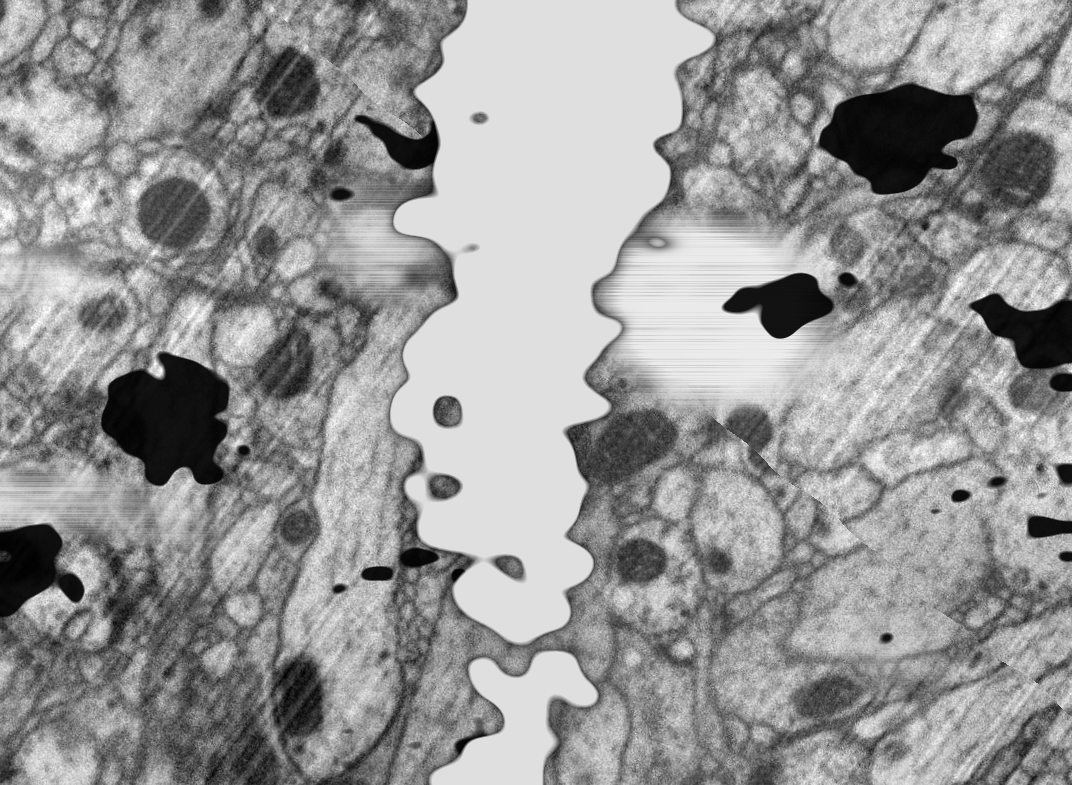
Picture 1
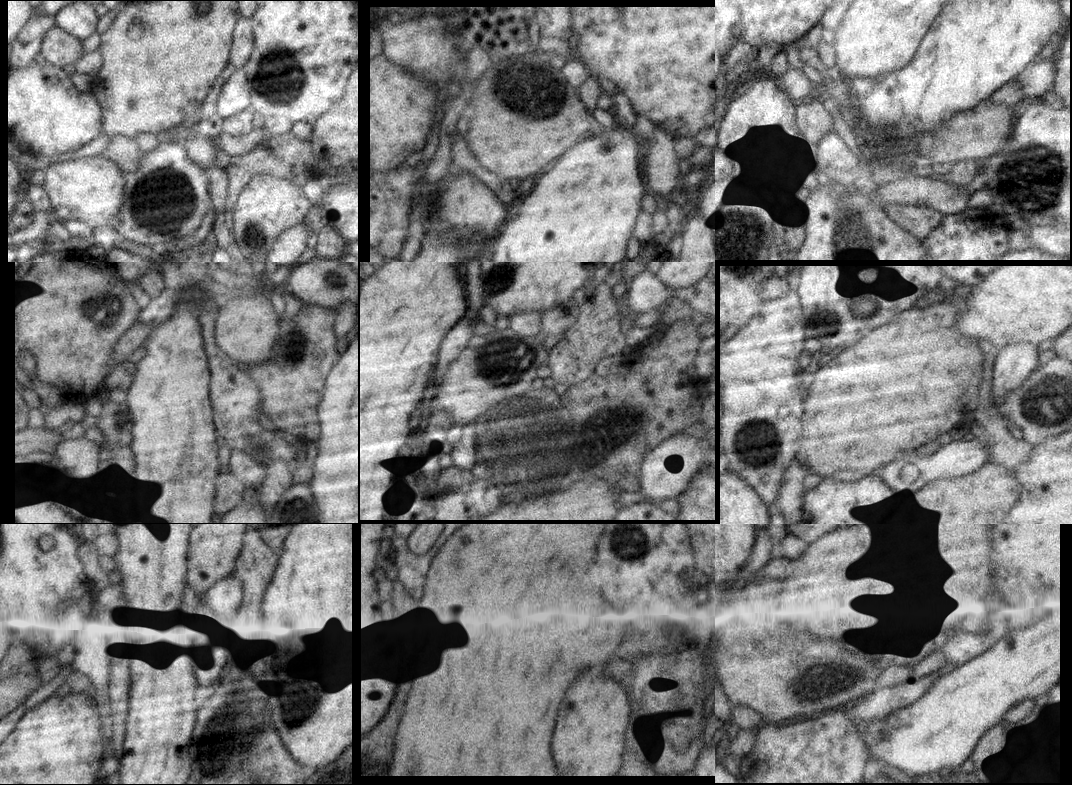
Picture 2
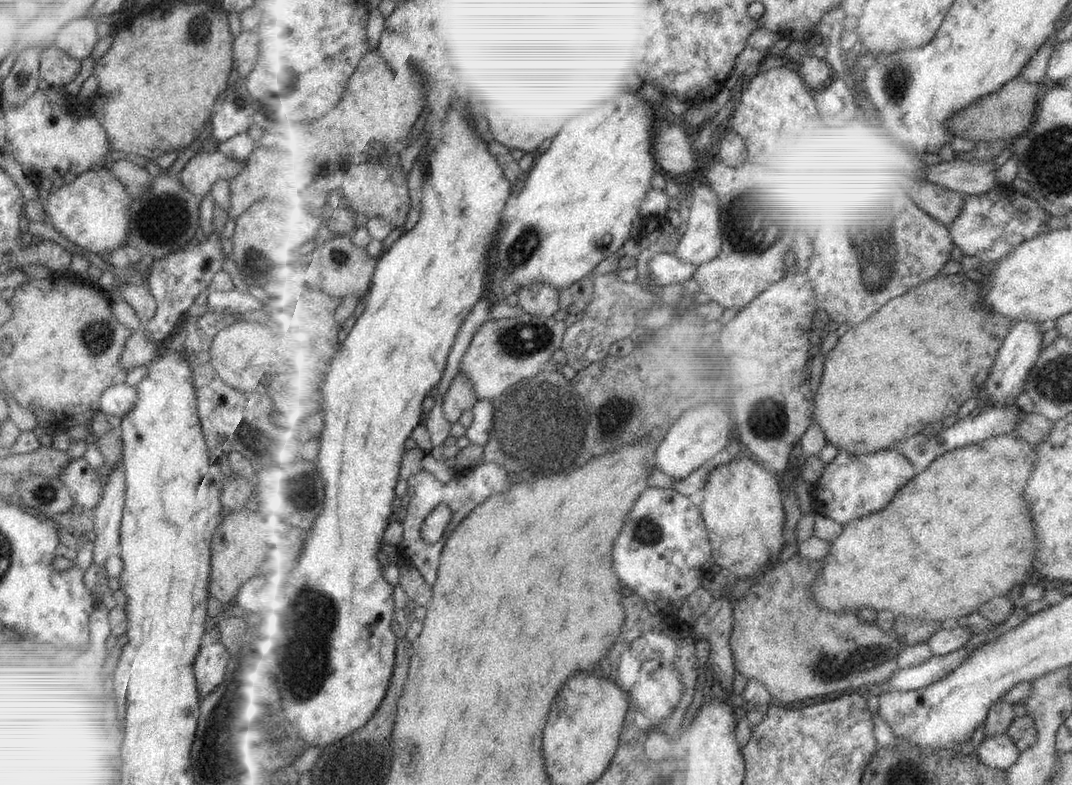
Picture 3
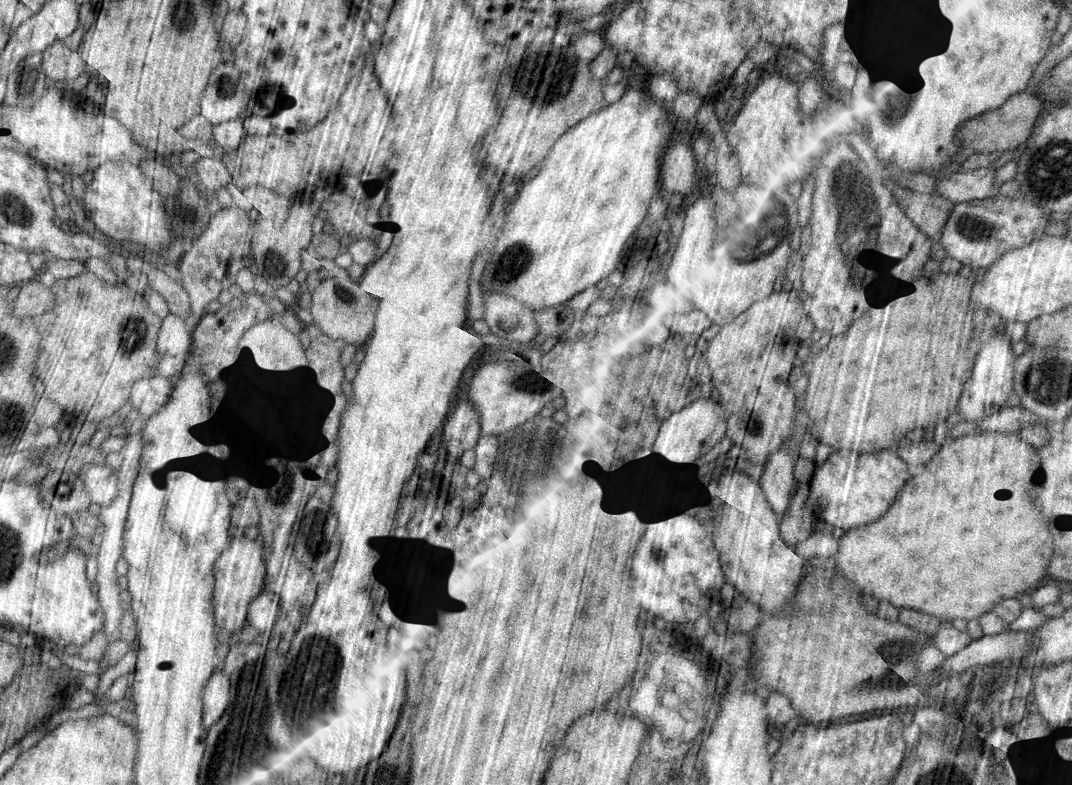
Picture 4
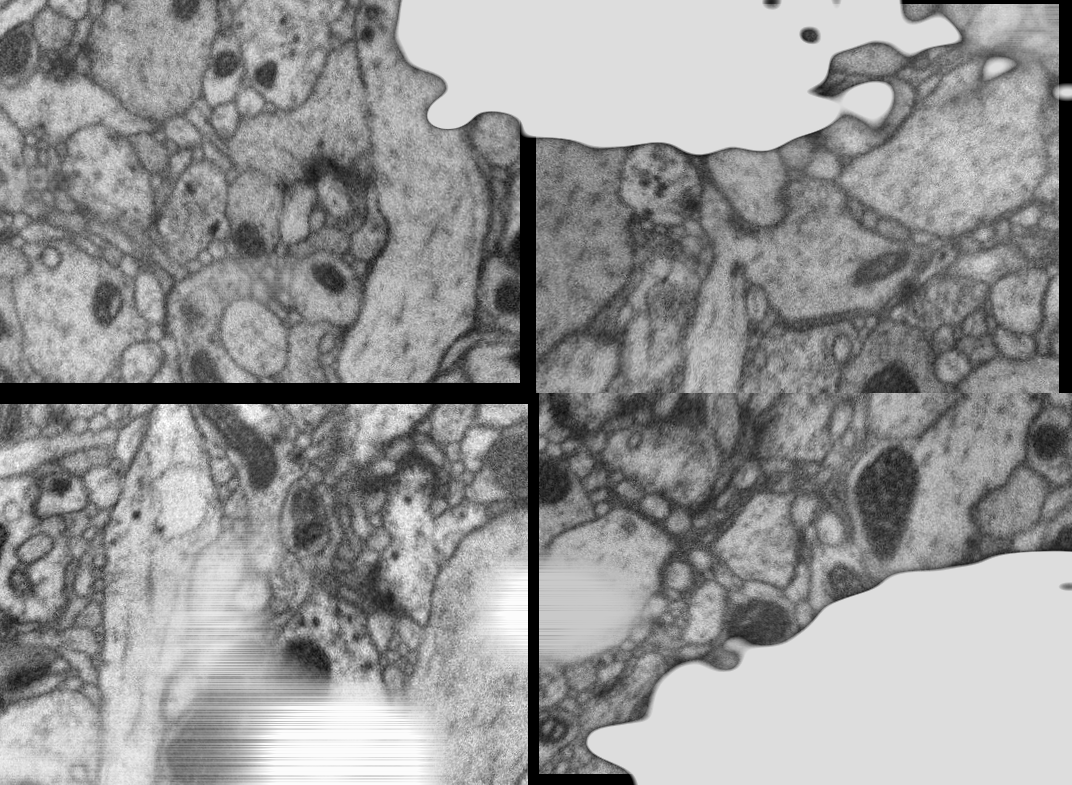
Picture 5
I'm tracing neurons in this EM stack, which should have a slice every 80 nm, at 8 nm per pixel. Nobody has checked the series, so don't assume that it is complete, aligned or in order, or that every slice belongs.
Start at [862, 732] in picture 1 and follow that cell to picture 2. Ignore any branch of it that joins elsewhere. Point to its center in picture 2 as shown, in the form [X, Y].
[877, 705]

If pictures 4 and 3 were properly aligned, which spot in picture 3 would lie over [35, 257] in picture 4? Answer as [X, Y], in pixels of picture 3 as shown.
[0, 269]

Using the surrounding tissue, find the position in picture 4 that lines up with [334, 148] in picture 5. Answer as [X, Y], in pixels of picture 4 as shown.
[346, 169]

